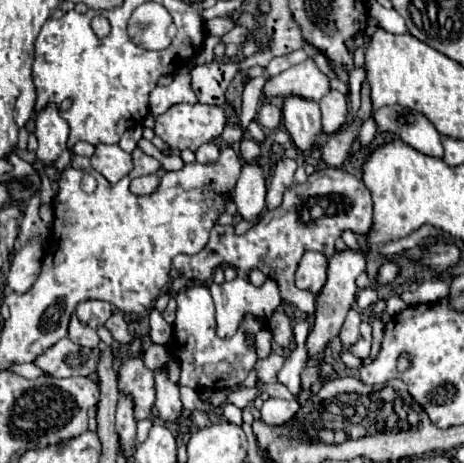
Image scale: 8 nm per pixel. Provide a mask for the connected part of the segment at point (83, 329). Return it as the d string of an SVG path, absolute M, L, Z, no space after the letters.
M72 315L72 321L70 321L70 329L68 329L68 337L82 345L82 347L88 347L88 349L96 349L100 345L100 337L96 333L96 329L90 329L86 325L82 325L76 315Z

